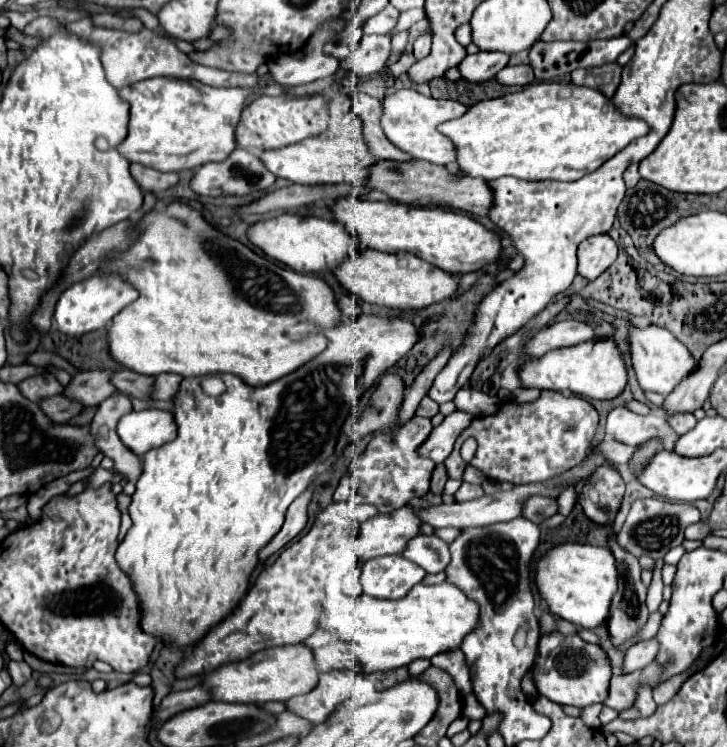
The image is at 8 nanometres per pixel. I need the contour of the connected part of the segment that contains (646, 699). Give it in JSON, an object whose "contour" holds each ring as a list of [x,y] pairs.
{"contour":[[[640,686],[636,704],[632,708],[620,712],[620,718],[626,718],[626,720],[646,718],[646,716],[652,716],[652,712],[656,712],[656,702],[652,700],[652,690],[648,686]]]}

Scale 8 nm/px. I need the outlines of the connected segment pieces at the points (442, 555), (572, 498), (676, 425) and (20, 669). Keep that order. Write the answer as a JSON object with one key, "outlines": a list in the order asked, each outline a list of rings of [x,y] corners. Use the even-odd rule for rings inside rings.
{"outlines":[[[[426,534],[414,536],[406,544],[402,556],[406,560],[422,566],[430,574],[444,570],[448,566],[448,562],[450,562],[448,544],[442,542],[438,536],[426,536]]],[[[568,488],[566,492],[562,492],[562,496],[558,496],[558,512],[562,516],[568,516],[574,502],[576,502],[576,492],[574,492],[574,488]]],[[[678,414],[678,416],[672,416],[668,420],[668,424],[672,426],[672,430],[678,436],[682,436],[682,434],[686,434],[688,430],[692,430],[696,426],[696,418],[694,418],[694,414]]],[[[10,660],[10,662],[8,662],[8,672],[10,672],[12,682],[14,682],[16,686],[24,684],[24,682],[32,676],[30,666],[28,666],[26,662],[16,662],[16,660]]]]}

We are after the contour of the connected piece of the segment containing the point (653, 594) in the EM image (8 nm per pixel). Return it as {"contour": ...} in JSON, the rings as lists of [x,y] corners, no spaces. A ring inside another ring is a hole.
{"contour":[[[658,560],[656,562],[656,570],[654,570],[654,578],[652,578],[652,584],[650,584],[650,588],[648,588],[648,600],[646,600],[646,604],[648,604],[648,610],[650,612],[654,612],[654,610],[658,610],[658,606],[660,606],[660,602],[662,602],[662,576],[660,576],[660,568],[662,568],[662,560]]]}

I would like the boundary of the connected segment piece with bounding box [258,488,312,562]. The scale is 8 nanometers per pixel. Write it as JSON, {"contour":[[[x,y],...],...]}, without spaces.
{"contour":[[[308,488],[304,494],[300,494],[300,496],[290,504],[290,508],[288,508],[288,512],[286,512],[286,522],[284,522],[282,530],[258,552],[258,560],[260,560],[260,562],[262,562],[264,558],[272,556],[274,552],[278,552],[284,544],[288,544],[288,542],[306,526],[306,520],[308,520],[308,516],[306,516],[306,506],[308,506],[308,502],[310,502],[310,496],[312,496],[312,488]]]}

